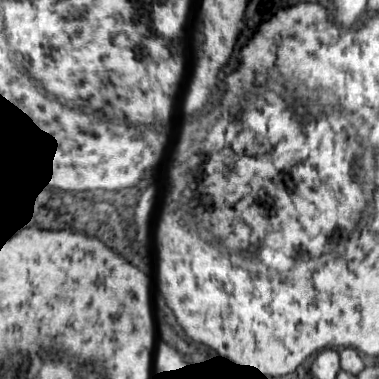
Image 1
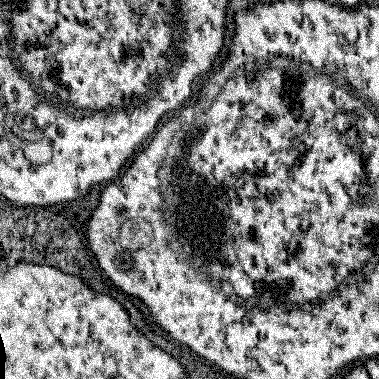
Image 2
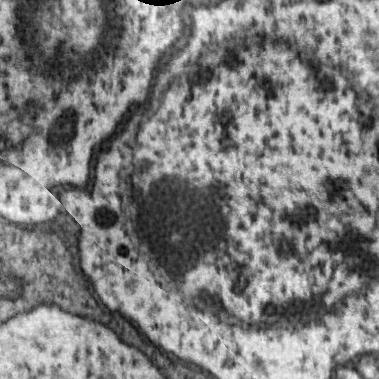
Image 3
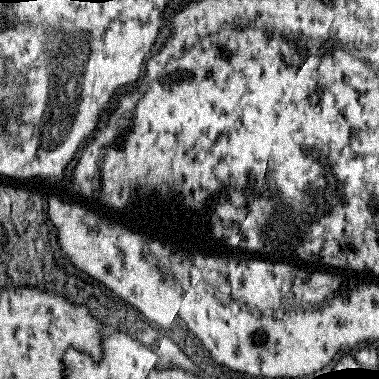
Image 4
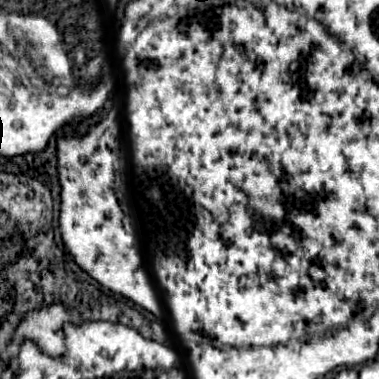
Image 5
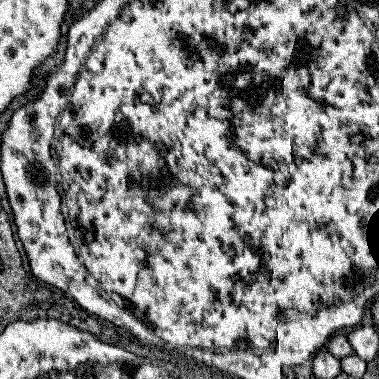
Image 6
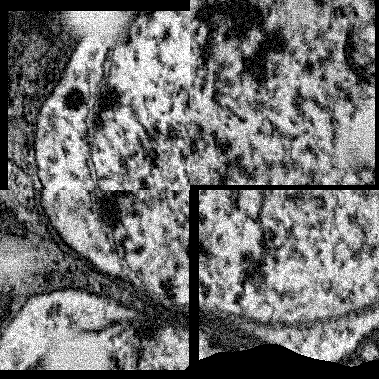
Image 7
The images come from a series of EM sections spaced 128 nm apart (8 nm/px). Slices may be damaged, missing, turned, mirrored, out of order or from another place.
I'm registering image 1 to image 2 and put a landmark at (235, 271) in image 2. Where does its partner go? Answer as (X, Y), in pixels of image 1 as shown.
(218, 253)

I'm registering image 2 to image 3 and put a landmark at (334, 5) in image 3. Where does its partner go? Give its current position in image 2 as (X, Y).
(360, 10)

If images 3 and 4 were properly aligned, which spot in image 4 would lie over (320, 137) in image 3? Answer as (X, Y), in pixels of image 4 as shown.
(327, 130)

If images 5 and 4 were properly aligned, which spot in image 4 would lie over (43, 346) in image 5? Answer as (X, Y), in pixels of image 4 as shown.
(26, 350)

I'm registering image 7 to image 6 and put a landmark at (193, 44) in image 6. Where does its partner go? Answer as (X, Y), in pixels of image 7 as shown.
(225, 11)

